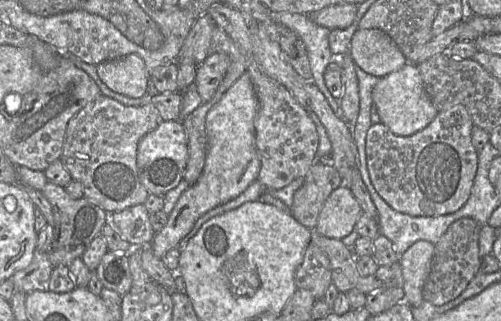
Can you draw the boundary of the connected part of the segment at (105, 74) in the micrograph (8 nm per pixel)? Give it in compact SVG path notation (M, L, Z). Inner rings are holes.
M128 54L96 66L99 78L114 92L139 98L148 89L150 74L143 59L137 54Z

